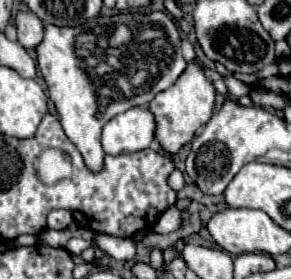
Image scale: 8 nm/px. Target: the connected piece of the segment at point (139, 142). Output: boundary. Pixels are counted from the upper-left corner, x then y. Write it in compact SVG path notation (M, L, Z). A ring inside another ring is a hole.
M132 107L114 119L110 119L102 129L102 149L108 155L122 155L148 149L154 141L156 121L148 107Z

